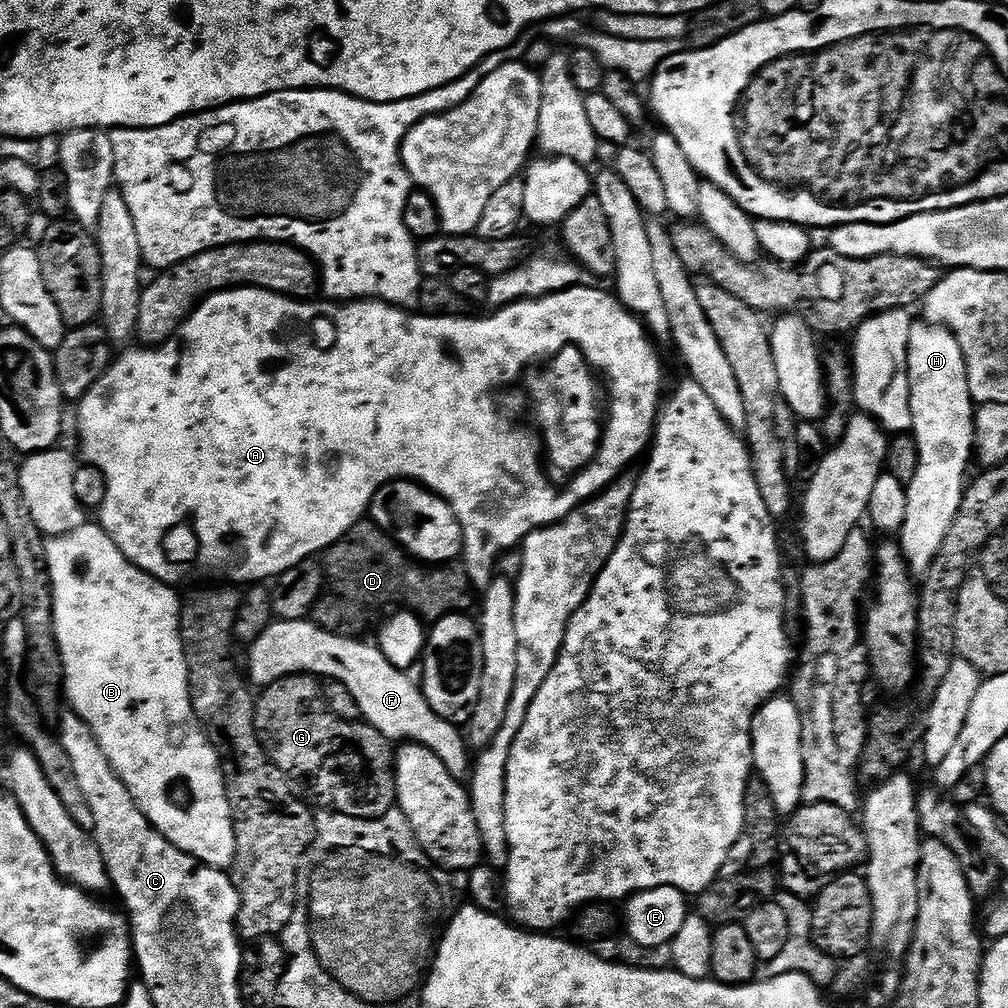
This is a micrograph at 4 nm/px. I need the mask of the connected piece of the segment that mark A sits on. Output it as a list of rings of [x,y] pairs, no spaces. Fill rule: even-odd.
[[[228,288],[225,292],[207,296],[189,314],[176,335],[164,344],[144,346],[139,349],[141,352],[128,352],[125,356],[117,355],[104,371],[104,376],[98,378],[92,389],[78,401],[80,448],[98,471],[108,475],[108,489],[100,504],[98,523],[134,566],[149,572],[163,584],[192,586],[197,582],[227,582],[232,586],[256,586],[298,566],[298,562],[327,553],[355,524],[369,515],[372,499],[382,486],[391,480],[414,480],[435,496],[442,497],[450,510],[454,510],[464,535],[463,566],[472,580],[473,589],[483,590],[494,578],[492,567],[497,567],[501,557],[523,545],[524,539],[534,530],[567,518],[575,508],[619,480],[640,455],[641,459],[649,451],[654,421],[661,411],[662,397],[665,395],[664,364],[660,361],[660,352],[655,348],[657,345],[653,337],[640,317],[632,315],[611,291],[603,292],[602,288],[567,288],[549,296],[517,300],[488,314],[492,316],[415,316],[415,311],[398,308],[394,304],[383,304],[380,300],[340,303],[320,298],[309,302],[269,294],[264,288]],[[569,346],[578,348],[593,369],[603,379],[604,376],[608,379],[606,392],[612,397],[606,400],[606,419],[602,424],[602,435],[598,441],[600,449],[596,457],[585,466],[584,472],[576,472],[563,485],[565,488],[561,492],[555,492],[552,489],[553,481],[542,467],[542,448],[537,437],[504,420],[492,392],[514,383],[523,374],[527,364],[547,362]]]

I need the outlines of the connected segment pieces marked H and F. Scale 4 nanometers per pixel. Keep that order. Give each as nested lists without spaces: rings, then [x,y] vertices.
[[[927,322],[913,323],[908,347],[908,381],[912,415],[911,435],[917,444],[918,466],[913,481],[906,486],[906,522],[898,534],[898,543],[909,569],[913,573],[923,574],[934,562],[938,550],[942,550],[942,542],[946,542],[946,534],[950,534],[950,526],[958,514],[958,506],[962,506],[966,487],[964,475],[968,472],[968,463],[974,460],[976,447],[976,408],[970,394],[966,358],[962,354],[962,346],[958,346],[958,338],[954,338],[949,328],[941,328],[939,324]]]
[[[274,620],[256,640],[251,641],[246,676],[260,690],[285,680],[287,676],[301,674],[342,682],[350,694],[354,694],[361,717],[367,723],[389,741],[426,746],[426,750],[442,758],[446,770],[450,770],[456,780],[463,781],[470,772],[470,749],[465,733],[438,715],[425,701],[422,688],[411,683],[404,670],[390,666],[377,645],[362,641],[335,635],[310,620]]]

